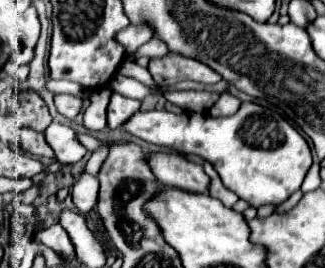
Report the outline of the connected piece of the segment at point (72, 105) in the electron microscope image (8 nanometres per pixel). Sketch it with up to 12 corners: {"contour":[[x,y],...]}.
{"contour":[[55,95],[63,117],[75,119],[83,107],[77,95]]}

